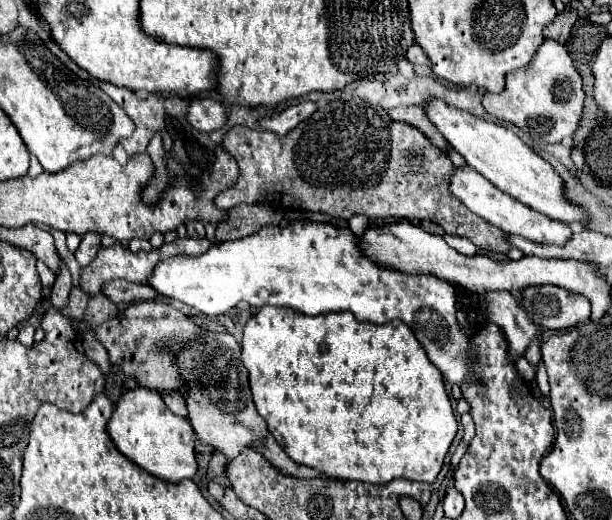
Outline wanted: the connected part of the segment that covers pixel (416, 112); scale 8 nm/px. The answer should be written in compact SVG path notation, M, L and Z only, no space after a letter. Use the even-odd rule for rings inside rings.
M399 106L389 110L389 116L397 122L405 122L421 130L437 148L451 148L449 142L445 142L445 138L439 134L439 130L433 128L433 124L425 118L425 112L421 110L421 106Z

